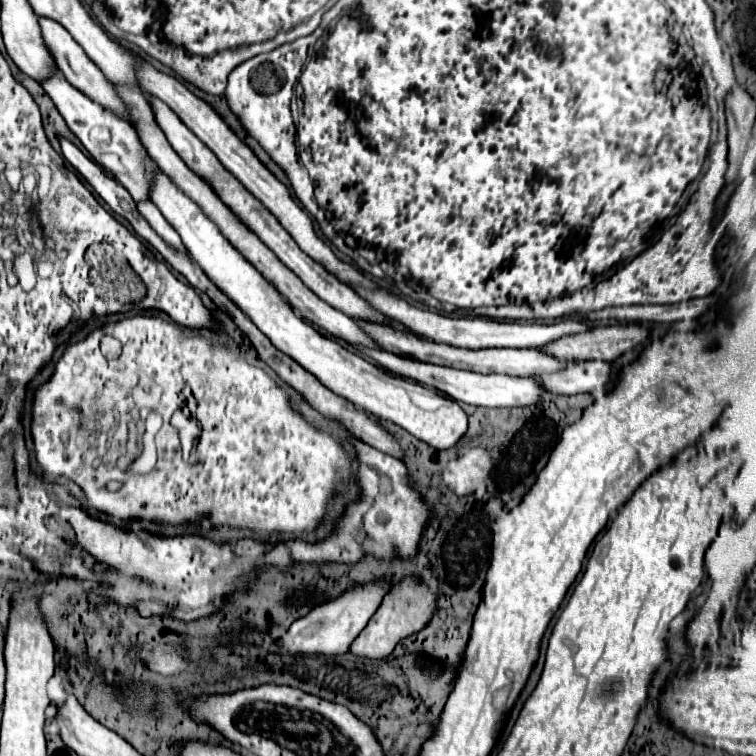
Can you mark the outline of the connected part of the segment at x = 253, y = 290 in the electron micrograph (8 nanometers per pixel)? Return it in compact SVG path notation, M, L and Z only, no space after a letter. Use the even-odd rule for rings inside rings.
M161 169L153 173L149 197L161 209L165 219L177 229L193 261L241 311L251 317L251 321L271 339L279 351L293 357L323 385L333 389L333 393L349 399L357 407L367 409L381 419L393 421L435 449L451 449L461 441L461 437L467 433L467 415L457 401L439 395L431 387L423 387L415 381L383 371L381 367L341 347L333 337L321 335L303 317L295 315L295 309L281 297L277 287L229 243L229 239L203 213L203 209L191 197L187 197Z

